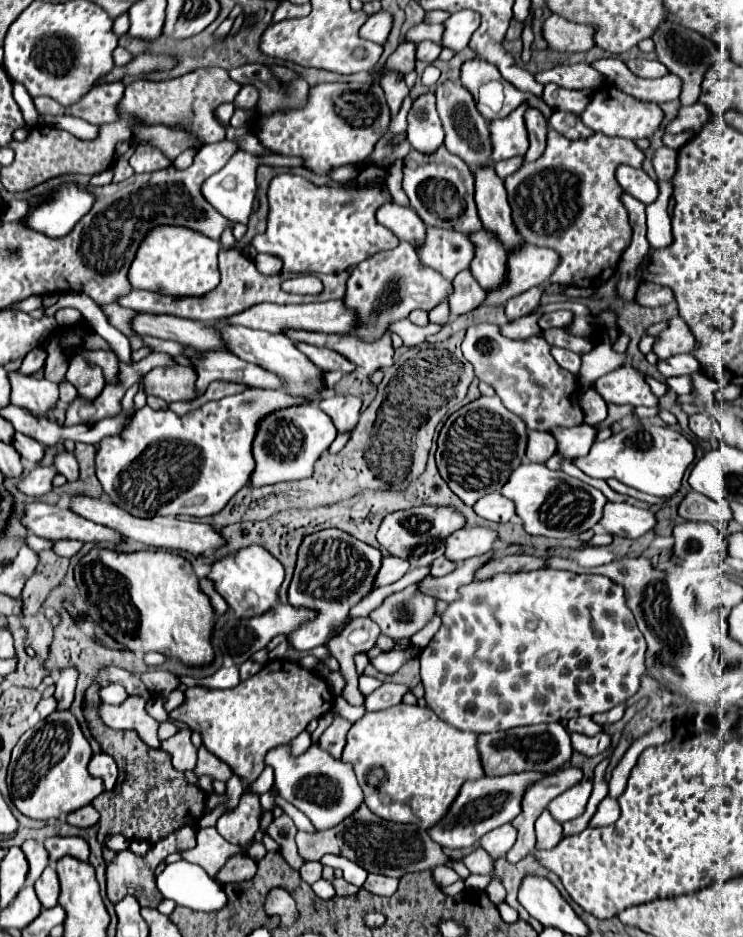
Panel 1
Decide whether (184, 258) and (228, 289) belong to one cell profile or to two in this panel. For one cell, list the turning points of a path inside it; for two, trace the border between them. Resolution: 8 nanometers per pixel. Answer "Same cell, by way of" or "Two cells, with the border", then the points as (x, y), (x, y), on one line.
Two cells, with the border (133, 289), (161, 293), (170, 297), (203, 297), (211, 293), (219, 285), (220, 274), (217, 268), (217, 256), (221, 250)

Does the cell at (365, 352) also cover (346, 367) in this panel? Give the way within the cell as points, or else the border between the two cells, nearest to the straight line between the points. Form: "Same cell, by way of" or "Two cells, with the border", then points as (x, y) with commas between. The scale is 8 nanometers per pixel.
Two cells, with the border (293, 341), (301, 341), (316, 347), (325, 347), (332, 351), (337, 351), (357, 368)

